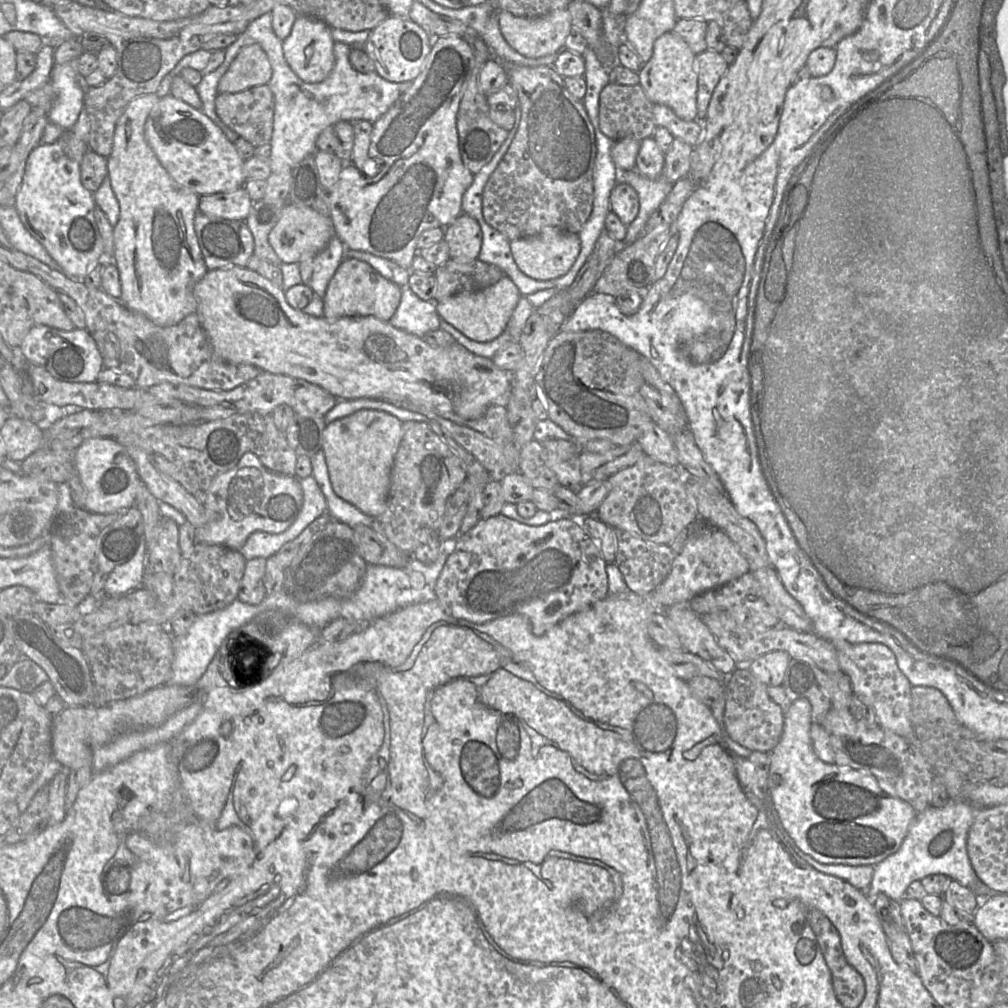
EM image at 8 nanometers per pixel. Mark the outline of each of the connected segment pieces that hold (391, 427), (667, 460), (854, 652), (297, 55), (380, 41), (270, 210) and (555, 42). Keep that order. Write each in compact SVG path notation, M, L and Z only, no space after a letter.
M359 410L328 423L321 450L335 494L373 518L382 514L387 508L391 470L402 435L403 422L380 410Z
M658 425L643 433L636 440L644 453L661 463L678 466L678 454L671 436Z
M833 640L831 643L837 652L842 671L851 681L853 694L874 709L878 725L916 746L911 723L912 685L899 669L894 653L880 643L851 644L844 640Z
M297 16L291 33L282 41L284 57L295 74L306 83L317 83L325 80L334 66L334 40L331 27L319 19Z
M389 16L371 30L363 45L363 50L373 61L375 72L379 76L391 82L412 82L421 72L424 62L431 51L432 44L433 37L408 17Z
M285 200L255 201L245 219L254 238L254 255L274 265L283 263L268 241L269 233L278 222L282 209L288 202Z
M567 8L538 18L516 17L500 11L499 27L511 48L527 58L541 58L560 52L572 32Z

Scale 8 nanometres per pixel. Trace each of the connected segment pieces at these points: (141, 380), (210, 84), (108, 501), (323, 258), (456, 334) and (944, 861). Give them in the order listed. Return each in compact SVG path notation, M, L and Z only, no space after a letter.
M67 275L50 278L55 281L55 290L71 297L84 313L86 330L94 339L105 367L128 373L134 380L135 387L145 388L159 383L169 382L174 385L188 385L207 390L231 390L242 385L263 371L249 364L233 364L224 361L212 347L211 341L203 329L196 313L190 314L171 326L158 326L145 315L124 306L119 300L106 294L102 289L85 285L80 279Z
M224 62L214 71L207 73L203 76L201 82L196 86L196 90L199 94L199 97L202 101L201 111L210 118L217 127L225 134L227 139L234 143L235 140L239 138L239 135L229 129L223 122L218 118L215 112L215 99L218 94L217 84L221 77L229 69L232 62L229 62L227 65Z
M95 437L85 440L74 452L74 468L85 495L84 509L98 514L126 511L135 505L140 480L126 447L113 438Z
M336 237L332 238L327 246L313 257L313 275L309 287L315 296L323 297L328 283L335 274L341 262L346 259L345 245Z
M445 321L439 324L439 328L451 334L458 344L464 346L473 354L487 358L492 358L499 350L509 344L518 343L524 329L523 327L520 332L511 332L510 334L506 331L494 340L479 342L466 337L463 333Z
M949 800L943 807L930 805L925 811L917 813L900 848L874 866L871 884L865 891L868 898L884 894L889 899L900 901L912 882L934 874L945 875L972 888L980 899L990 896L991 890L977 877L967 853L968 831L976 811L968 803Z

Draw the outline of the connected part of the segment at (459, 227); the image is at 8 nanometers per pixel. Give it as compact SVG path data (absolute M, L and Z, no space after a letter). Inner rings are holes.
M462 213L444 229L444 238L452 260L472 261L478 259L482 246L479 222Z

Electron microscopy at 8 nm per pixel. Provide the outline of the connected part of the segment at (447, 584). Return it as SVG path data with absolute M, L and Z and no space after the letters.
M501 513L487 518L481 518L465 534L459 535L455 549L445 562L445 565L435 584L435 598L451 616L458 619L465 619L476 624L485 623L512 614L524 615L530 621L532 633L535 636L541 636L565 618L586 609L609 595L608 577L606 571L608 563L604 559L597 544L584 530L579 518L580 517L564 515L563 517L559 517L556 520L551 520L542 525L523 524L517 520L506 517Z

